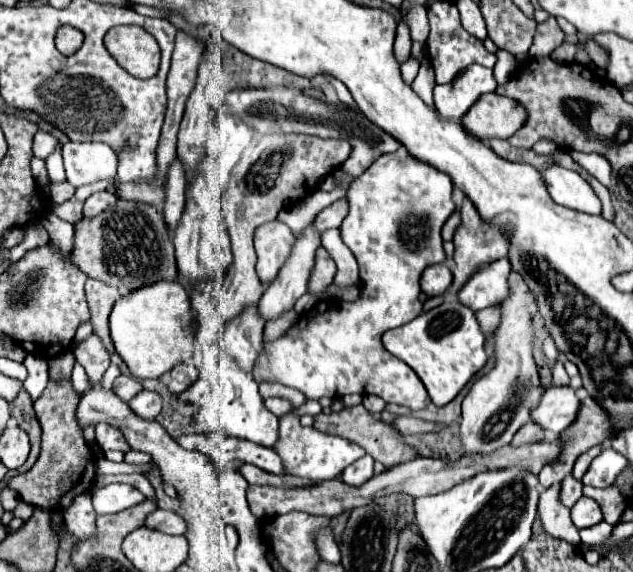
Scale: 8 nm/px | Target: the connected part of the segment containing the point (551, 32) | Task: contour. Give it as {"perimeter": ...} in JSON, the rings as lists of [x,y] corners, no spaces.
{"perimeter":[[[550,18],[537,25],[533,43],[529,49],[530,56],[550,56],[550,52],[558,48],[562,42],[564,42],[564,32],[556,24],[556,18]]]}

